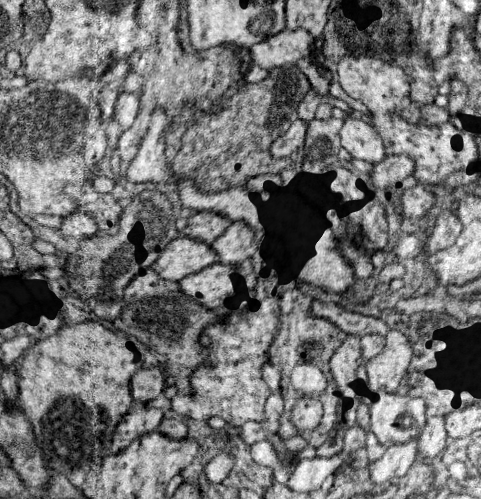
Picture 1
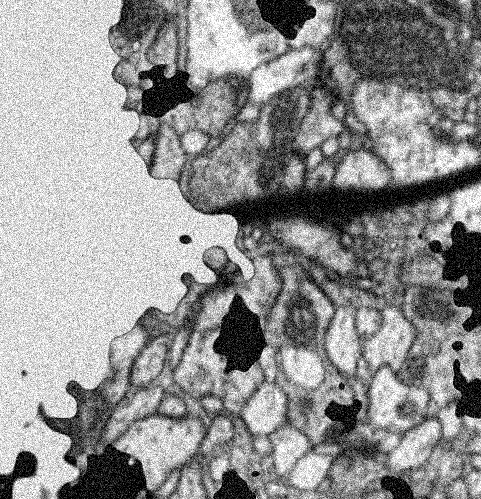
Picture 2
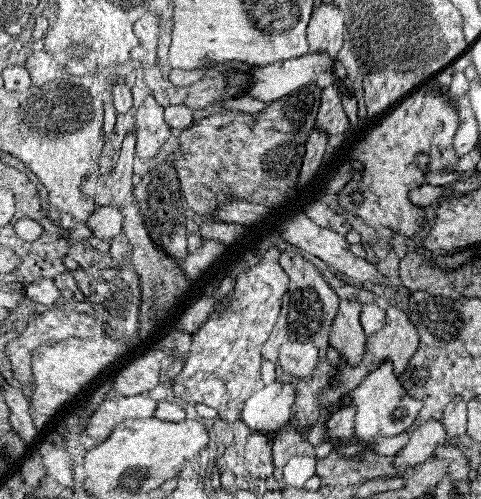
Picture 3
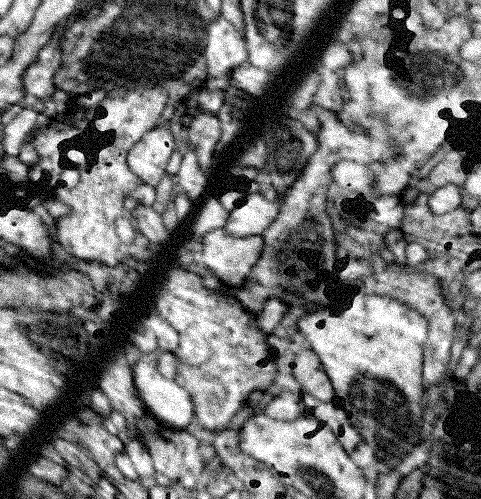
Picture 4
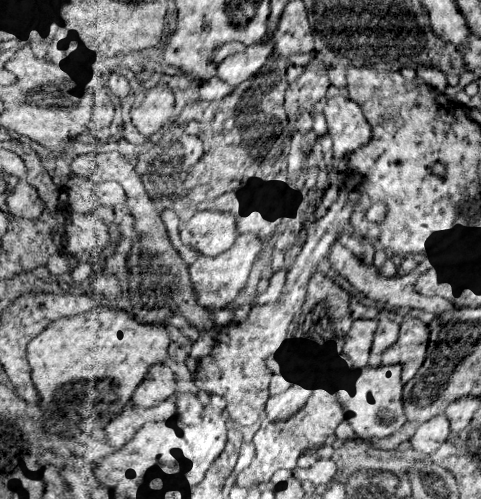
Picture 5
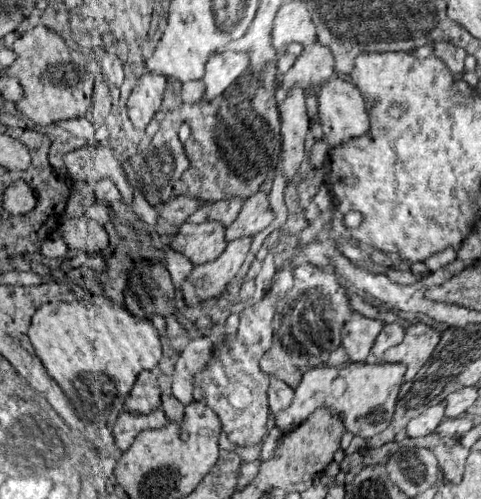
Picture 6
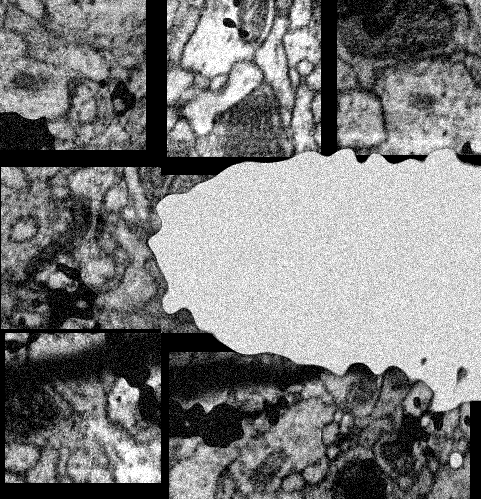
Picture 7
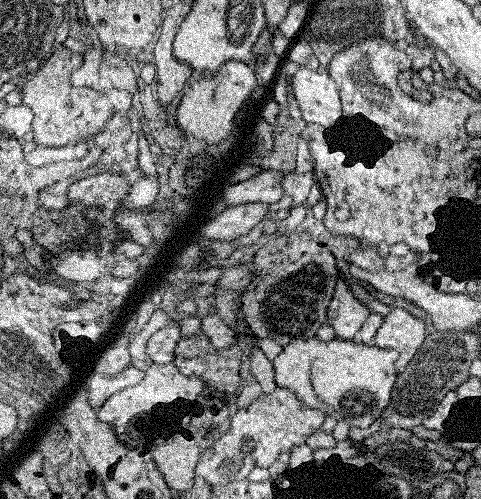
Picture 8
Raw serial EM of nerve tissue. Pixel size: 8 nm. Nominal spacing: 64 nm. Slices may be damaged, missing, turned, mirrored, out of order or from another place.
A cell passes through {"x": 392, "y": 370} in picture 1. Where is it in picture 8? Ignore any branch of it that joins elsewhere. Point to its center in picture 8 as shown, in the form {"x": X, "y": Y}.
{"x": 402, "y": 331}

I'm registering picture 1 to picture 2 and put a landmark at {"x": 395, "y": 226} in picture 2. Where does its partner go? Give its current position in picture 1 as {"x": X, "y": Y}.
{"x": 409, "y": 255}

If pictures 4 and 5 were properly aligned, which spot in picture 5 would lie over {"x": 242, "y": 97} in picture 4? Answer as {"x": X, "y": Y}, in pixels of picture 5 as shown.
{"x": 271, "y": 69}

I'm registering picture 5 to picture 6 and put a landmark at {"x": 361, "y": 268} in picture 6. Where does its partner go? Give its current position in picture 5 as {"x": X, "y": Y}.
{"x": 365, "y": 266}

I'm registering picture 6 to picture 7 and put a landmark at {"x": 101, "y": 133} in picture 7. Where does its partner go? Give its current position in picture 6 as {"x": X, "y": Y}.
{"x": 112, "y": 135}

